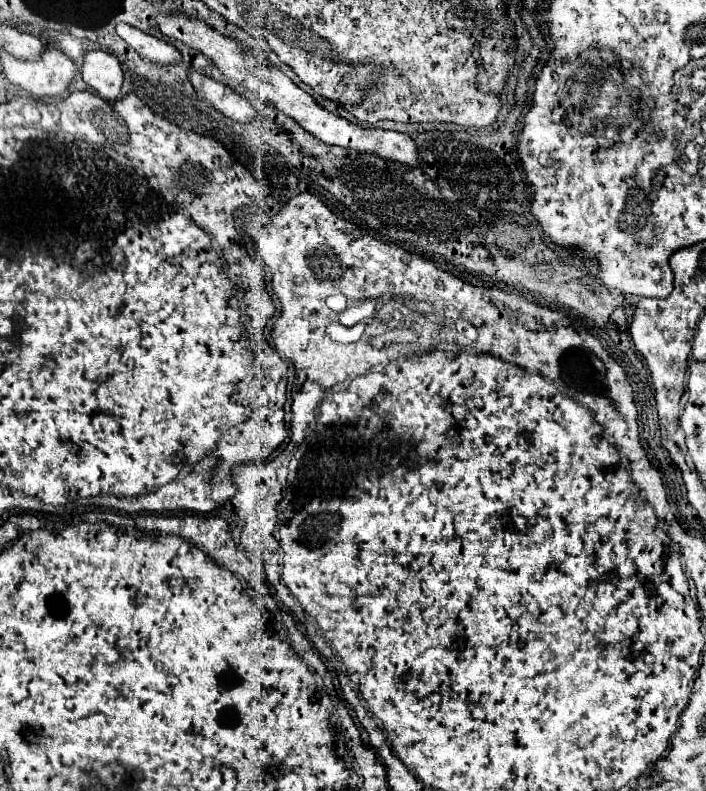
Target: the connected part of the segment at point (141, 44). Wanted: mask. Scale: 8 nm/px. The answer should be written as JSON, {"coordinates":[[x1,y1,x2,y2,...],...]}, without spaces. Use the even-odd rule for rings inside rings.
{"coordinates":[[117,24,117,34,137,50,137,54,149,62,155,62,155,64,175,64,181,60,181,54,179,50,169,44,169,42,163,42,147,32,141,32,139,28,131,26,131,24]]}

